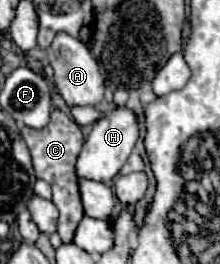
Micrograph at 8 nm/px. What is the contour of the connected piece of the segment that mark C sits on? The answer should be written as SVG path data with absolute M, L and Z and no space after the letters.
M52 109L50 123L44 129L22 127L20 133L30 149L36 179L44 179L46 183L52 185L52 193L54 193L52 201L60 211L58 235L62 237L62 243L70 243L74 237L76 225L84 217L80 193L78 193L78 177L76 177L76 159L78 159L78 153L82 151L82 143L84 143L80 125L74 119L70 119L66 113L62 113L60 109Z

